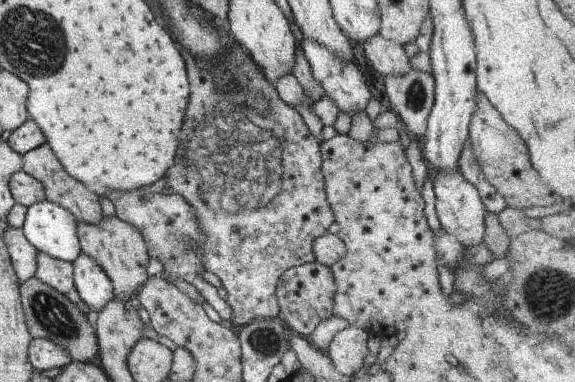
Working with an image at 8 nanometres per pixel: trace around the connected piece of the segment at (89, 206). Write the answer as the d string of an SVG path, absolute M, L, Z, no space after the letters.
M46 142L25 152L22 155L22 163L22 171L36 178L44 186L45 196L48 201L66 208L78 223L100 224L102 222L103 210L99 201L99 195L68 174L68 171L52 152L50 144Z

